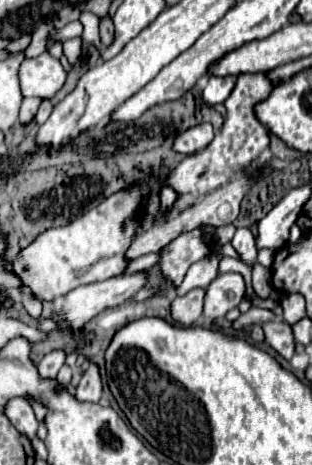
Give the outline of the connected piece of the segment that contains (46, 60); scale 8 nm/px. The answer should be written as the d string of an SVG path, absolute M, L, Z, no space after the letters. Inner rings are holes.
M43 51L35 59L25 59L19 69L23 97L53 99L67 79L67 71L59 59L51 57L49 51Z

